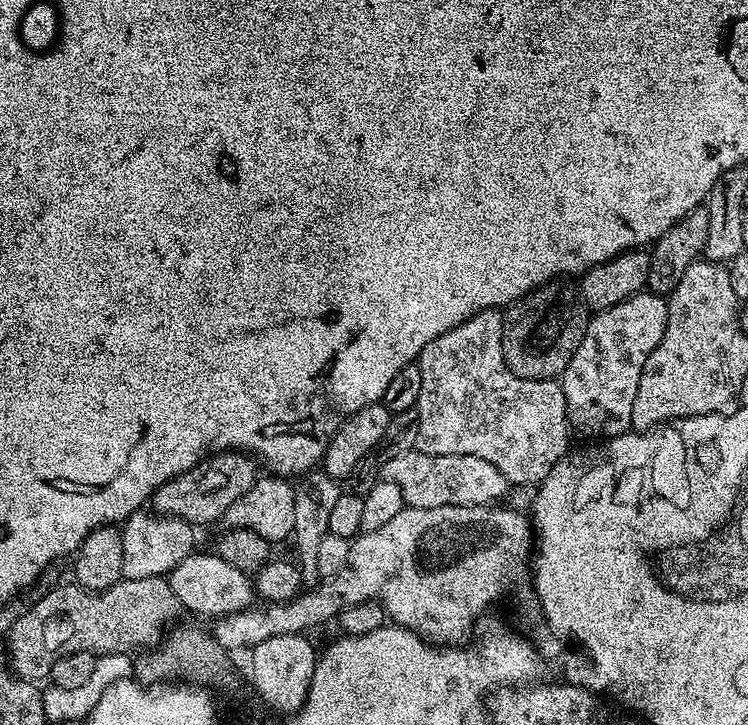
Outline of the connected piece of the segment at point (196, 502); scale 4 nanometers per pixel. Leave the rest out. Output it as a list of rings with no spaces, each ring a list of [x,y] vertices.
[[[217,452],[198,462],[190,470],[178,474],[170,482],[158,486],[158,490],[150,498],[151,511],[161,516],[182,518],[187,524],[201,526],[223,521],[226,510],[254,486],[258,479],[258,464],[246,452]]]

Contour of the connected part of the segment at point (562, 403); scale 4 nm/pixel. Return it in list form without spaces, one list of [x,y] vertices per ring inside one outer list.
[[[484,308],[478,314],[474,314],[462,326],[454,326],[454,330],[446,330],[434,342],[430,342],[422,350],[418,361],[422,370],[422,394],[418,394],[416,403],[416,413],[418,414],[418,438],[416,439],[415,451],[422,454],[474,454],[474,458],[486,458],[486,462],[502,470],[506,474],[509,485],[518,483],[532,483],[539,485],[540,481],[550,474],[550,470],[569,451],[568,436],[570,429],[568,426],[568,415],[566,414],[566,398],[562,394],[562,386],[556,380],[527,380],[521,376],[516,376],[506,366],[504,355],[502,354],[502,330],[504,329],[504,316],[497,309]]]

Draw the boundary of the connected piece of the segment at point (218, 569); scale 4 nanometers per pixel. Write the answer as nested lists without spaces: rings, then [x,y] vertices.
[[[203,550],[193,552],[185,560],[178,562],[178,566],[174,566],[174,570],[166,577],[170,590],[174,590],[178,598],[181,609],[188,611],[189,608],[196,616],[219,618],[253,607],[257,595],[249,573],[238,570],[237,566],[209,552]]]

